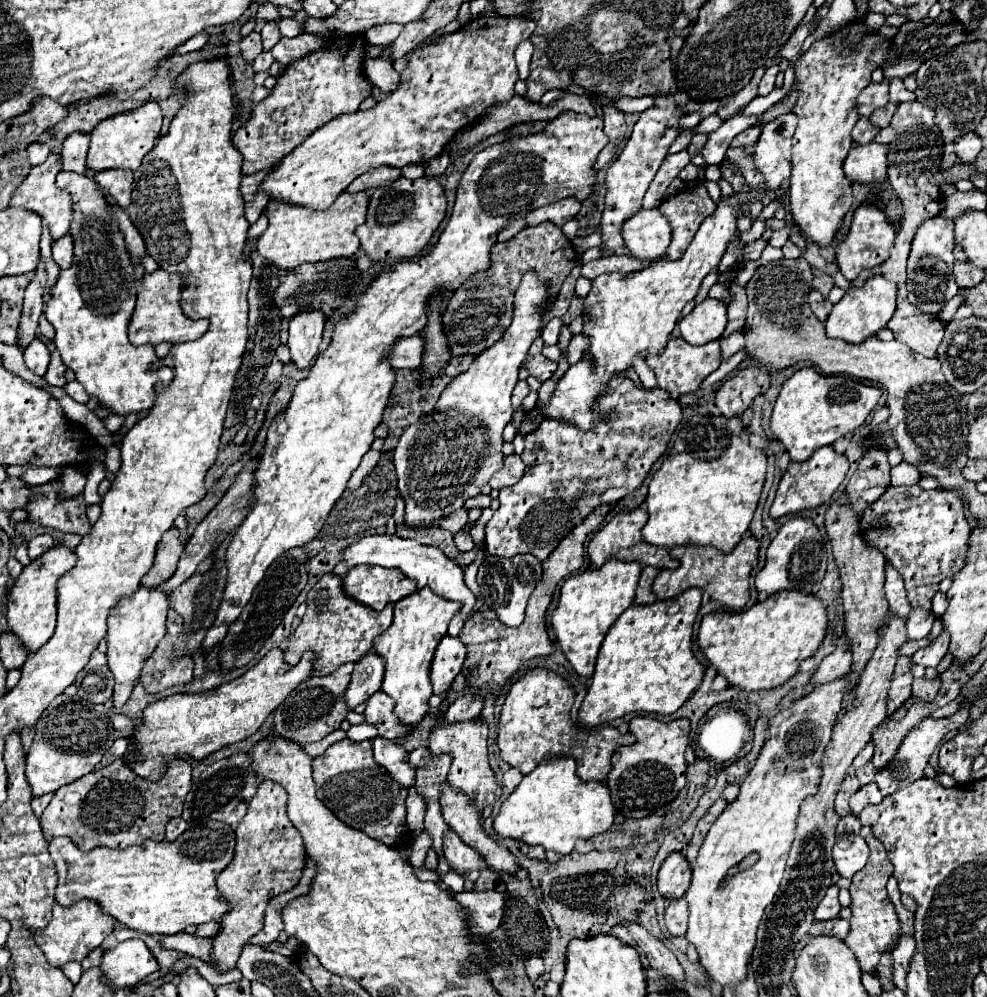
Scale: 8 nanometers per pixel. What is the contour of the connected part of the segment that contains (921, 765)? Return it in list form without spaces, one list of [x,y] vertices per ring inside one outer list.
[[[958,710],[954,716],[948,716],[948,718],[940,718],[940,720],[934,720],[934,718],[924,718],[904,740],[904,744],[898,748],[898,754],[894,756],[892,764],[888,764],[884,770],[876,772],[876,778],[874,782],[878,784],[882,796],[888,796],[888,794],[894,794],[896,790],[912,784],[914,780],[922,778],[924,776],[924,768],[928,766],[928,760],[932,756],[932,752],[936,750],[936,746],[940,744],[940,740],[950,732],[950,730],[958,730],[962,728],[964,724],[968,722],[968,710]]]

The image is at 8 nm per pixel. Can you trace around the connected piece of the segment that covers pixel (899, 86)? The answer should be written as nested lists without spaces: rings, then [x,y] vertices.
[[[892,78],[892,80],[888,80],[888,84],[890,84],[890,102],[894,102],[894,104],[902,104],[902,102],[910,102],[910,100],[916,98],[914,92],[910,92],[910,90],[904,88],[902,80]]]

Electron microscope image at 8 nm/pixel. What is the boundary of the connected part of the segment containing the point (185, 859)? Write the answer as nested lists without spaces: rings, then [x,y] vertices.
[[[206,822],[206,824],[190,826],[174,842],[144,840],[144,844],[128,846],[124,850],[112,850],[112,848],[100,846],[84,852],[64,836],[64,838],[52,838],[48,842],[48,850],[58,870],[56,902],[60,906],[70,906],[82,898],[96,900],[106,914],[114,916],[124,926],[146,934],[154,934],[154,936],[176,934],[176,932],[184,932],[190,924],[198,926],[204,922],[220,920],[220,916],[228,910],[228,904],[220,896],[214,882],[220,870],[228,866],[228,862],[234,856],[234,830],[226,824]]]

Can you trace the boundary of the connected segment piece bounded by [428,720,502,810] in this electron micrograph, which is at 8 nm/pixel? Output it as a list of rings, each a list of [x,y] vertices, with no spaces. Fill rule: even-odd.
[[[470,720],[462,724],[450,724],[450,726],[442,722],[430,732],[428,738],[428,748],[432,756],[440,756],[440,752],[448,752],[452,756],[448,784],[456,790],[462,790],[470,798],[470,804],[474,804],[478,810],[484,810],[486,806],[494,804],[502,794],[502,788],[496,784],[494,772],[488,764],[486,740],[488,740],[488,726],[482,720]]]

